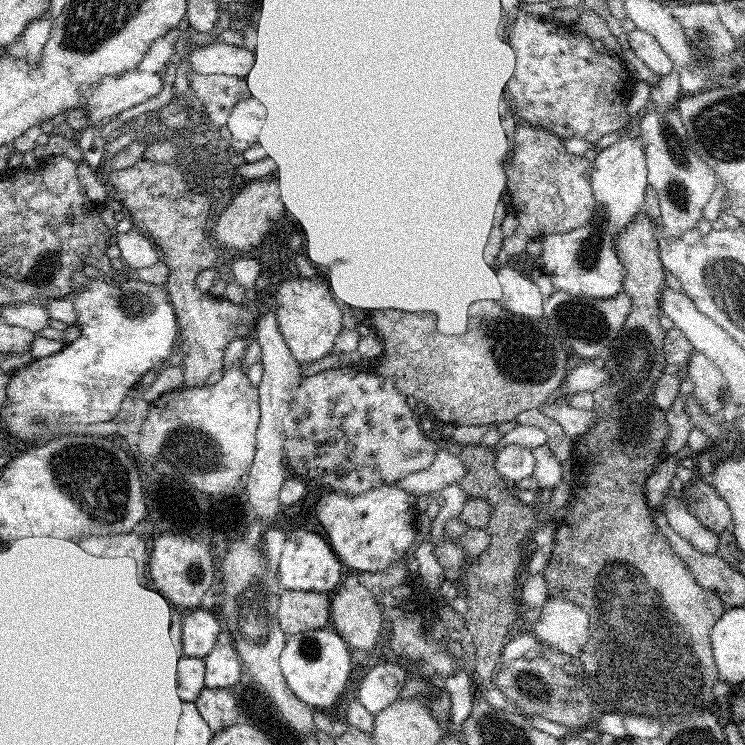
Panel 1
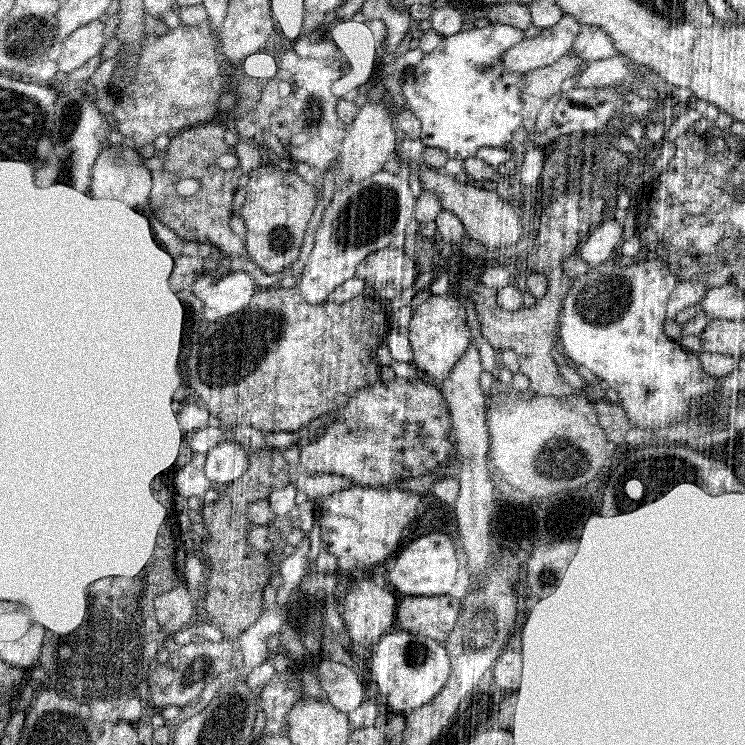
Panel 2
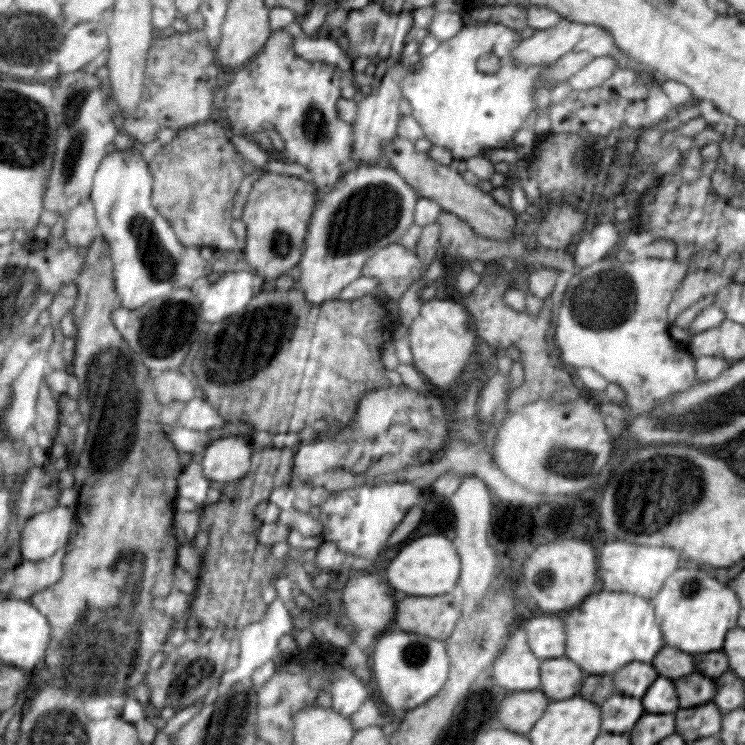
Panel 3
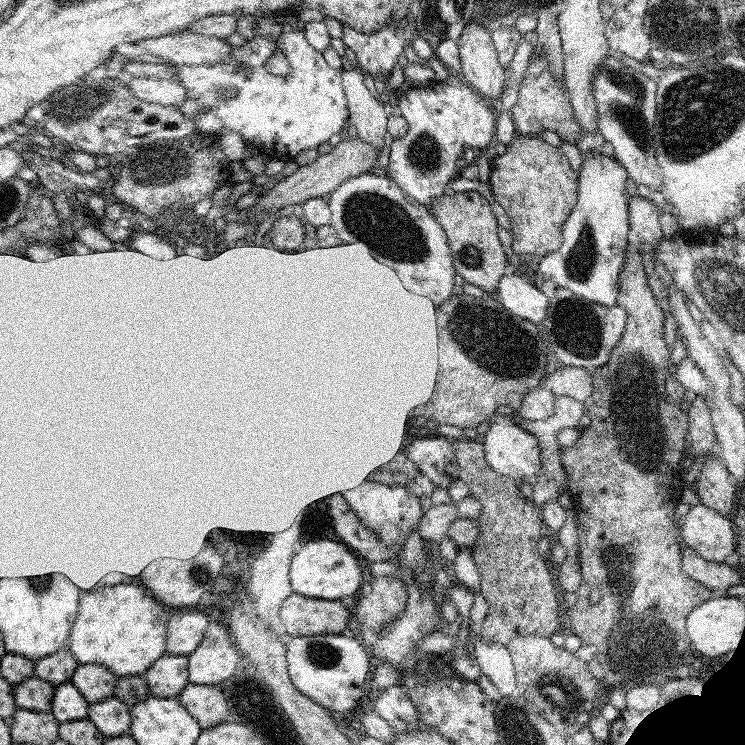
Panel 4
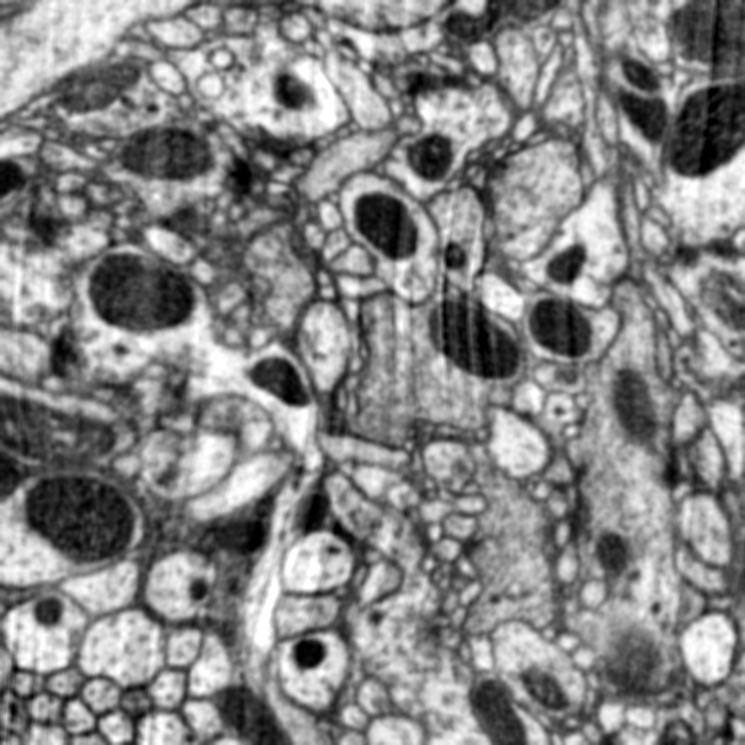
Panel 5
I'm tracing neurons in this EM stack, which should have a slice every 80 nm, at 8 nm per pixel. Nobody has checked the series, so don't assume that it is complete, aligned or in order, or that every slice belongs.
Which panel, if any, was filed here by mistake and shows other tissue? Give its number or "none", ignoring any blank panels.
none

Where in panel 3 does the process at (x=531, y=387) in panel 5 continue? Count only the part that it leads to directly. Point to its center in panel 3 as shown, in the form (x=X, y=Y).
(x=198, y=415)

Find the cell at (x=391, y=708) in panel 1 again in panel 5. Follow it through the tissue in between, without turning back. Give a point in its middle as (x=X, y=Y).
(x=398, y=741)

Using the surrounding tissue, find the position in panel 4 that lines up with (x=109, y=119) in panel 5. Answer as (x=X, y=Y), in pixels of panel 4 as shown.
(x=98, y=134)

